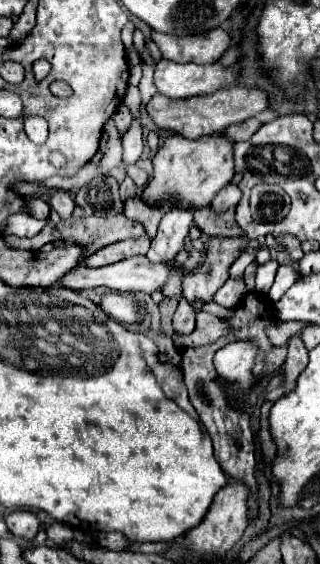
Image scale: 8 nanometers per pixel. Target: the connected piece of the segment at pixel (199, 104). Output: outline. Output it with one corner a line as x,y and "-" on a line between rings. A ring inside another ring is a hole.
226,87
226,89
214,91
210,95
196,95
196,97
188,97
188,99
168,99
168,97
156,93
148,101
146,111
148,111
150,119
156,123
156,127
168,129
186,139
198,139
202,135
212,135
212,133
224,131
228,125
254,117
254,115
262,113
266,109
266,105
268,105
266,93
262,93
258,89

